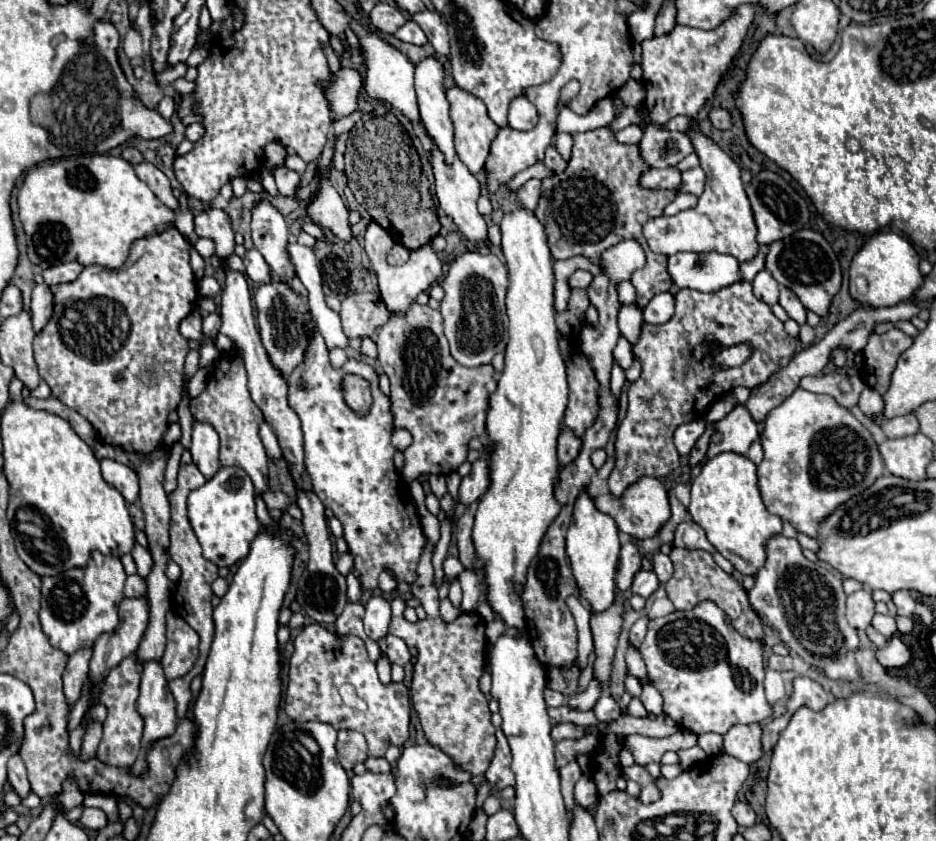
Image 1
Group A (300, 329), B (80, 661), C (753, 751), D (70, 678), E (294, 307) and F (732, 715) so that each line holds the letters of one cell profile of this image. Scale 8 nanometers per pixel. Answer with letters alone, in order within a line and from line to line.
A E
B D
C
F

